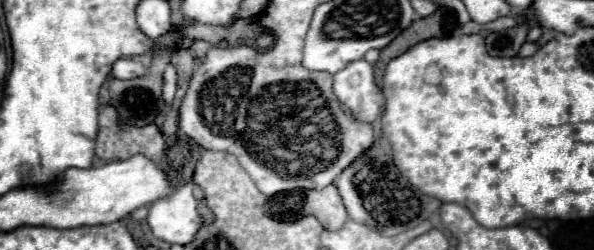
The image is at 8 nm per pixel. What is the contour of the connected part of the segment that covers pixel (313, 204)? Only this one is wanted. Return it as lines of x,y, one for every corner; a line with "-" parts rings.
328,185
322,191
296,189
278,193
268,199
268,215
276,221
296,221
314,215
328,231
338,231
338,227
348,221
348,213
334,185

